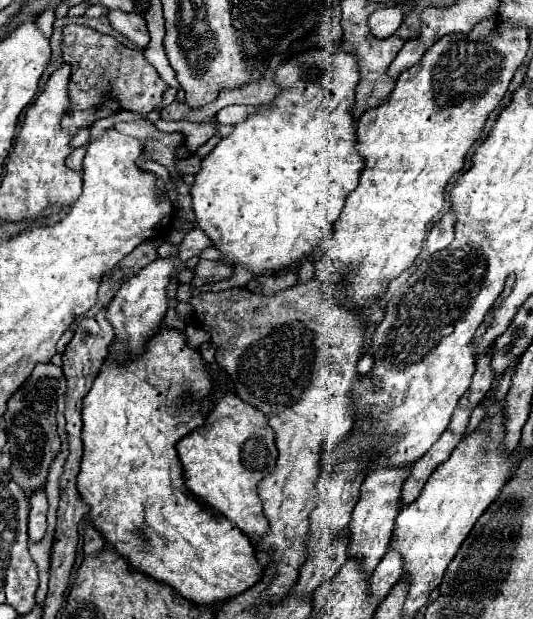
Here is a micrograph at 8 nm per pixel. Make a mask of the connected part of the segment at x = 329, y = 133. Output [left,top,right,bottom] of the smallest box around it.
[191,45,363,277]

